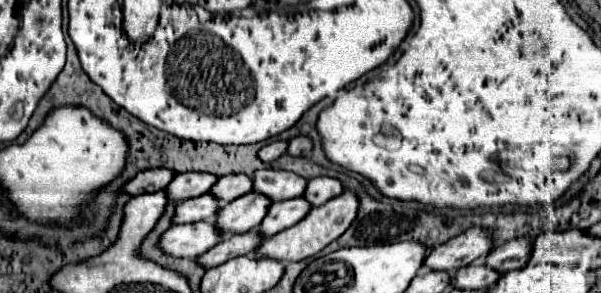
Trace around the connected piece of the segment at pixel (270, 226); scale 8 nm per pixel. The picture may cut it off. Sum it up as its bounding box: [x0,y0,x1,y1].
[256,196,310,236]

